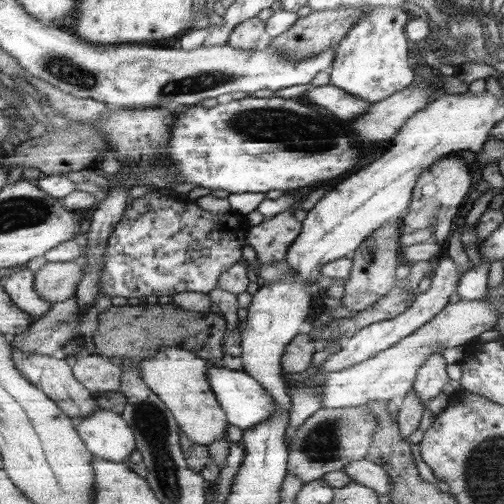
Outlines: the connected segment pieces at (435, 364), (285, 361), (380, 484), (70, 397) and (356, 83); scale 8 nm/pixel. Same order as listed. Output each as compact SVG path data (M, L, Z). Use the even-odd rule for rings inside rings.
M436 352L427 359L426 364L419 370L414 384L414 390L425 405L427 401L437 398L445 390L458 387L458 383L449 378L447 362L441 354L442 352Z
M299 333L287 345L284 355L281 357L281 364L286 374L303 372L309 368L313 354L315 354L316 344L309 334Z
M356 460L348 464L343 471L347 471L355 482L364 484L377 491L379 496L389 496L392 480L387 469L370 460Z
M14 348L15 364L24 372L24 375L47 393L72 419L82 415L94 414L99 409L98 399L93 398L90 389L86 387L74 373L73 361L67 358L55 358L36 352L23 352Z
M370 7L366 15L355 23L347 38L339 46L330 74L331 85L376 103L402 92L415 80L415 68L409 60L411 48L405 28L413 16L401 7Z

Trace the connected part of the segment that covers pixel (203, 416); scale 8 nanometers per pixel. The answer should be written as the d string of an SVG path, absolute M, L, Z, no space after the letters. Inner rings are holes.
M163 347L158 355L138 361L143 382L173 411L185 434L197 444L208 445L222 436L229 439L228 414L210 383L210 363L183 347Z

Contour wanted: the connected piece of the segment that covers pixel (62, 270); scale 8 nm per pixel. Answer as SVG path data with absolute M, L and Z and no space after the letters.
M48 262L36 273L36 291L42 299L55 303L76 296L84 270L77 262Z

